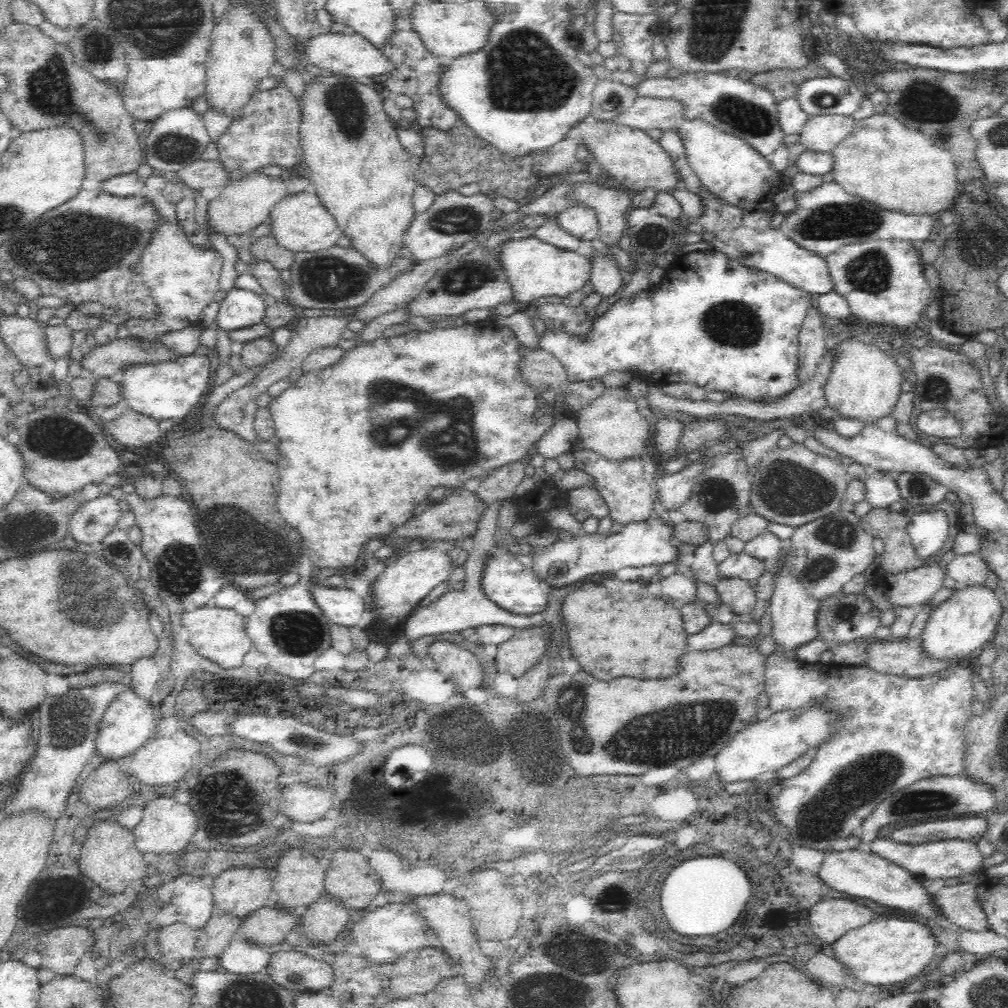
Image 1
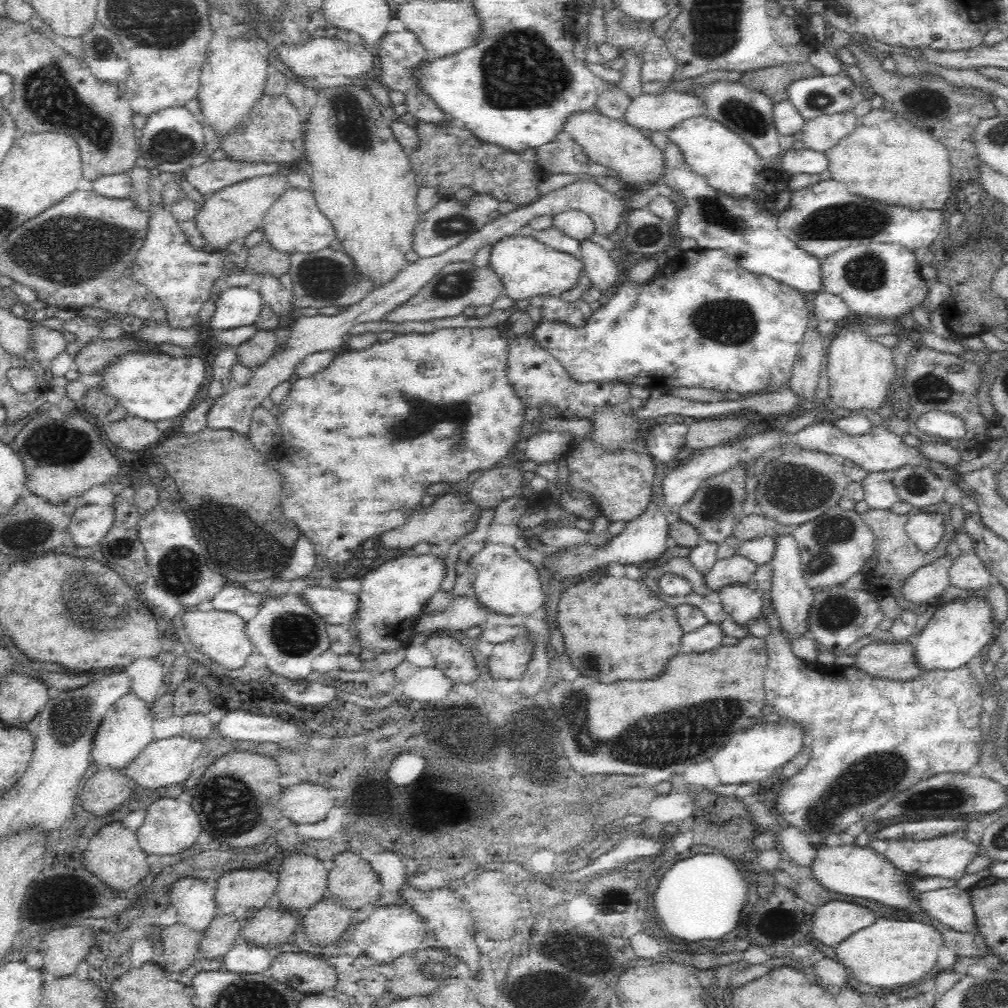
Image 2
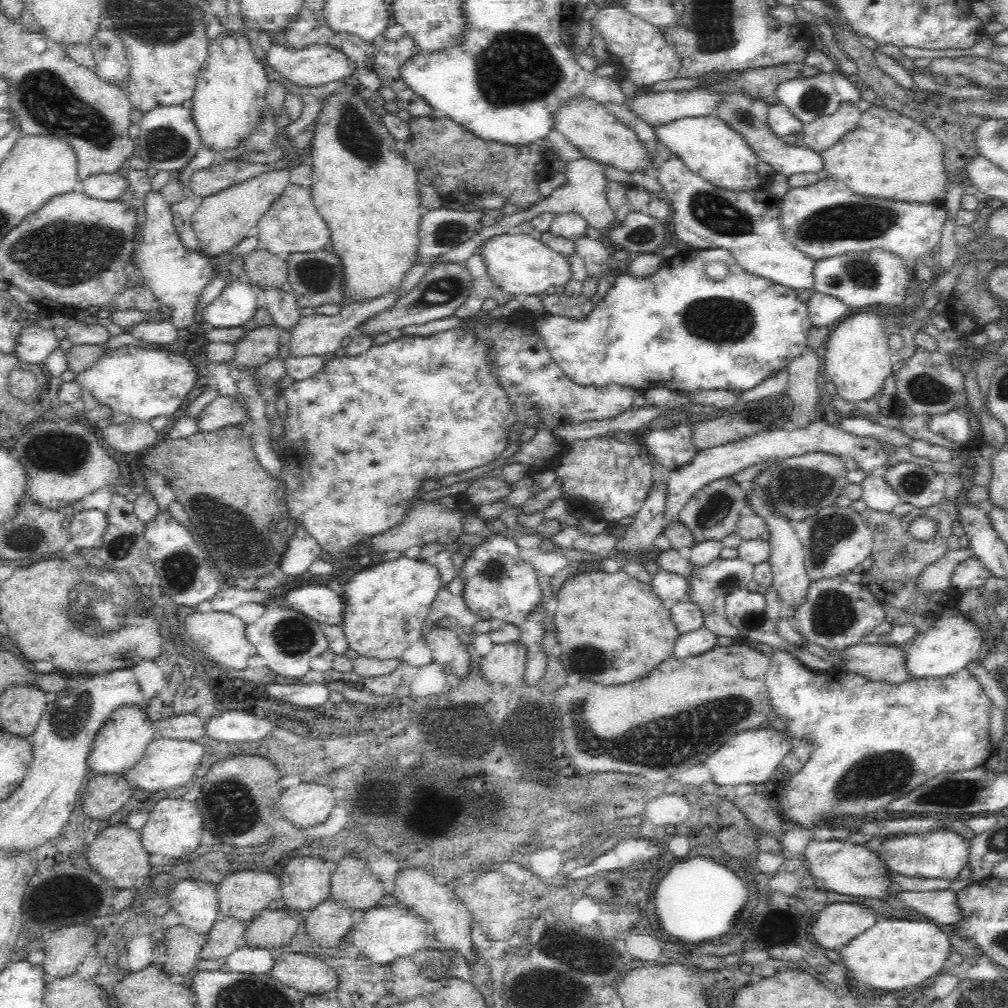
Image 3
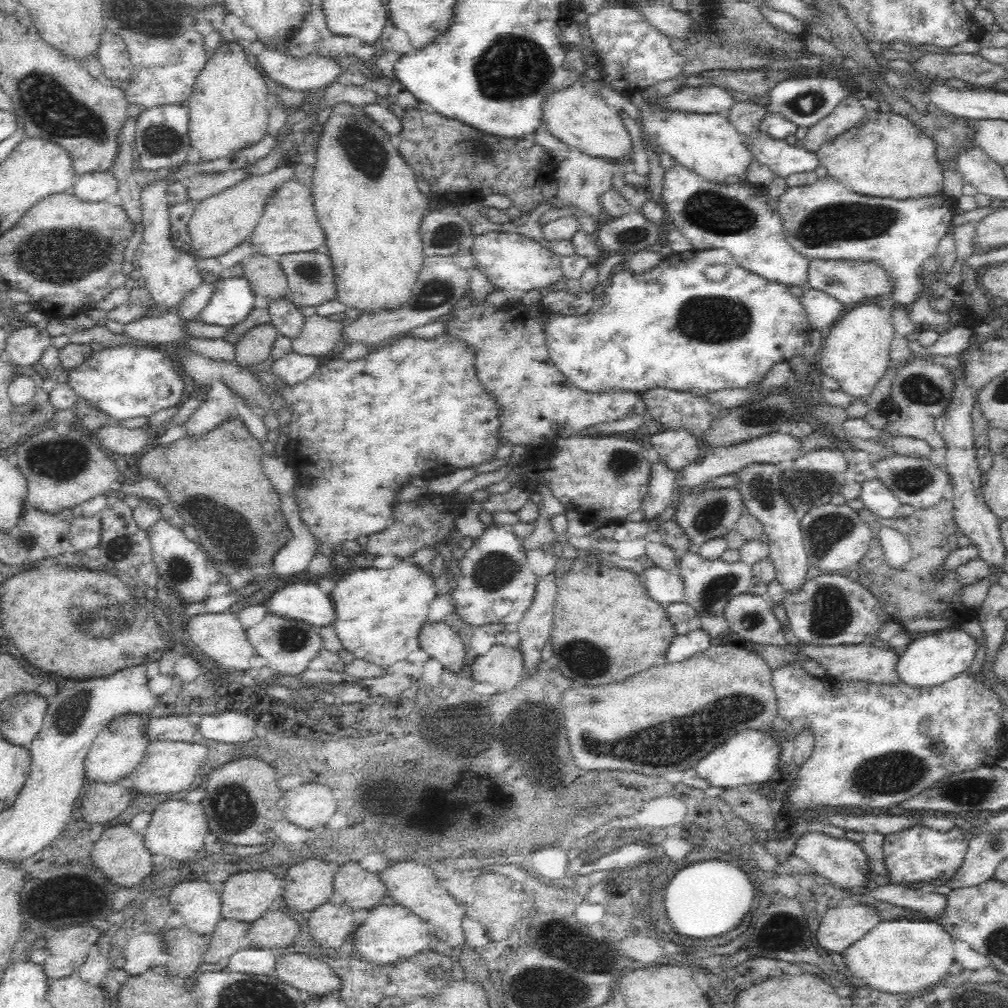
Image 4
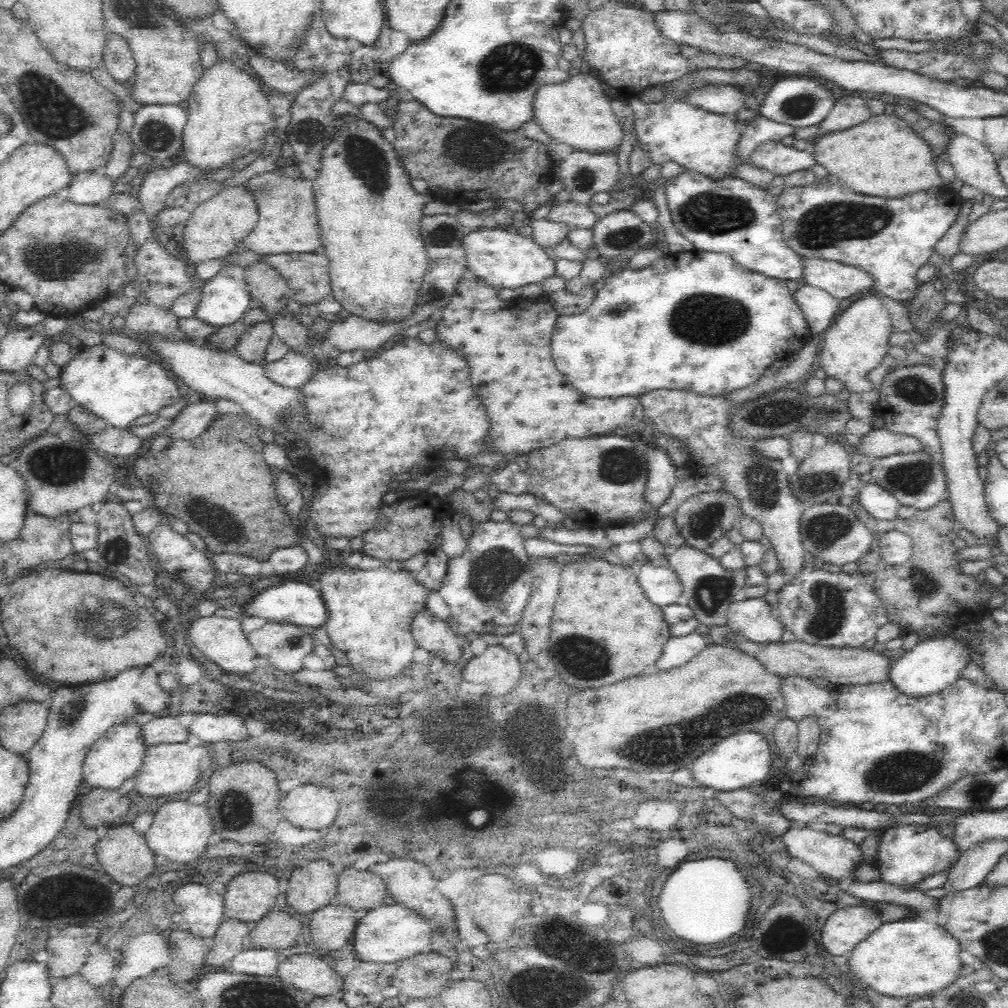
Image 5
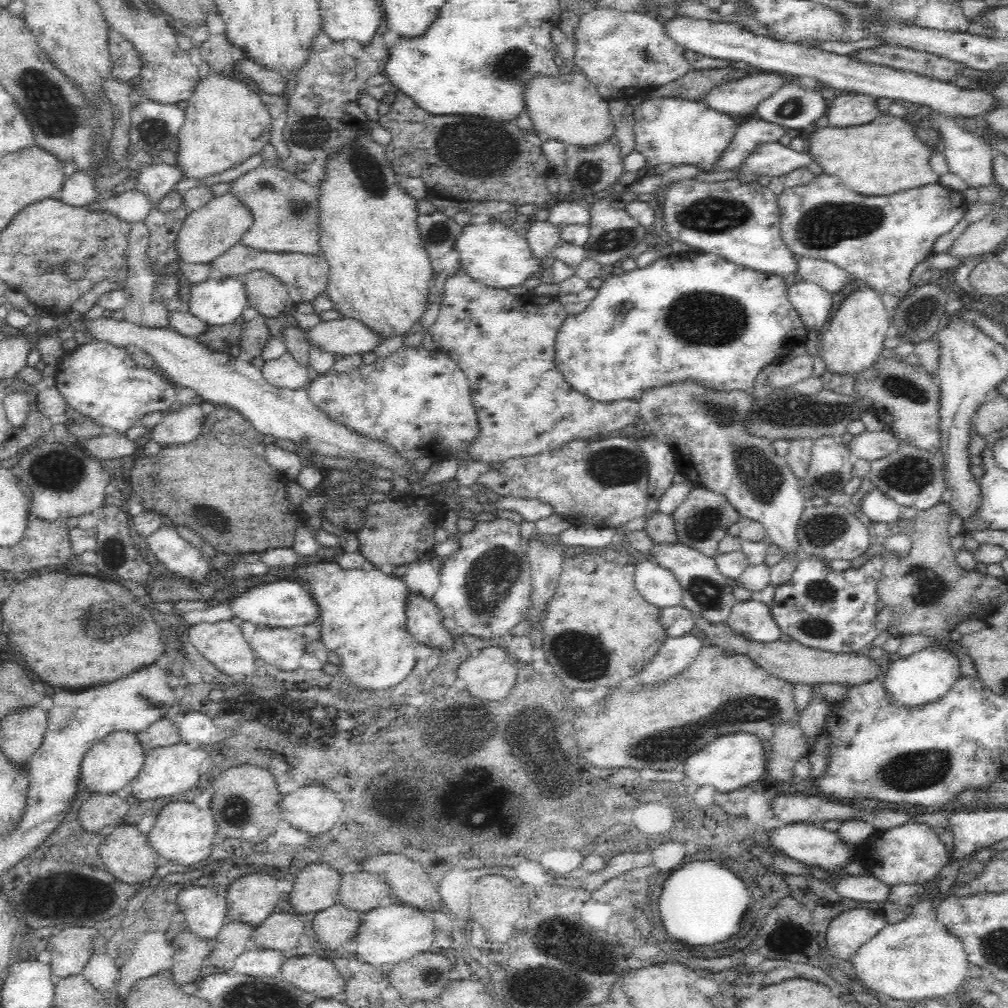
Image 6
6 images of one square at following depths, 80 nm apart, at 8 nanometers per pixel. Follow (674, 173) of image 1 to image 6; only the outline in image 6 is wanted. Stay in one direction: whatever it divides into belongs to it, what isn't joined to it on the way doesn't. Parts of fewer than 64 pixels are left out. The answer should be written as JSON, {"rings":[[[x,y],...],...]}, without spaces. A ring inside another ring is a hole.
{"rings":[[[567,73],[558,78],[538,77],[524,94],[527,112],[538,136],[554,138],[565,145],[595,147],[616,137],[609,99],[604,98],[584,73]]]}

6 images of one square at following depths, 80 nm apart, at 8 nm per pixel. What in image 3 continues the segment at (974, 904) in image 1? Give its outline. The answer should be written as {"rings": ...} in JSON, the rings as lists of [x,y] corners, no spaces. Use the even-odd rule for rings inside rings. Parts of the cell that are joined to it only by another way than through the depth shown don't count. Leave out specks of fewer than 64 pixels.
{"rings":[[[954,890],[899,891],[896,896],[901,906],[916,908],[933,923],[957,926],[966,920],[958,895]]]}

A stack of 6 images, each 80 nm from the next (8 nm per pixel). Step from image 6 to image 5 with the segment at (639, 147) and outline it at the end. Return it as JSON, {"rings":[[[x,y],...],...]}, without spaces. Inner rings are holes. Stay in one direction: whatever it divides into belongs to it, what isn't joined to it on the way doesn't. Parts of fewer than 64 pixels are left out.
{"rings":[[[636,95],[627,103],[634,112],[636,135],[653,164],[675,161],[688,171],[712,180],[724,180],[736,178],[738,166],[750,163],[749,157],[740,159],[738,155],[741,134],[736,130],[734,117],[706,112],[675,99],[647,103],[642,102],[639,95]]]}

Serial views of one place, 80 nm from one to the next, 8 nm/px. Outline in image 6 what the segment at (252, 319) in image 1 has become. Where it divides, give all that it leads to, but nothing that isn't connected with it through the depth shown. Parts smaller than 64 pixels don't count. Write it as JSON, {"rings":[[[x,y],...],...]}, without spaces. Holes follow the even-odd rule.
{"rings":[[[220,276],[190,286],[189,312],[207,326],[235,322],[250,306],[245,284],[235,277]]]}

